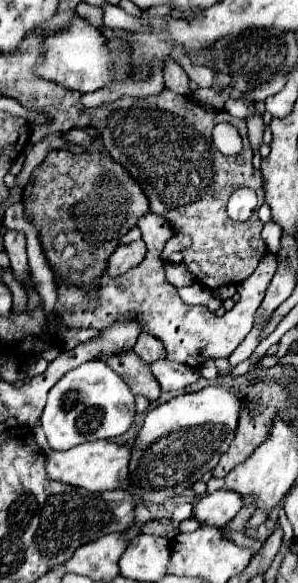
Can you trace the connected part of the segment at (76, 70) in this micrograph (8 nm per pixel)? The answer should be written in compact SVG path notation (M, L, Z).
M82 16L72 18L72 22L66 30L46 36L42 46L44 46L44 62L40 66L34 66L34 74L44 80L58 82L66 90L78 90L82 94L96 92L96 90L110 86L112 80L126 78L122 64L128 62L128 58L124 54L118 54L116 58L110 56L108 38L102 34L100 28L92 26Z

